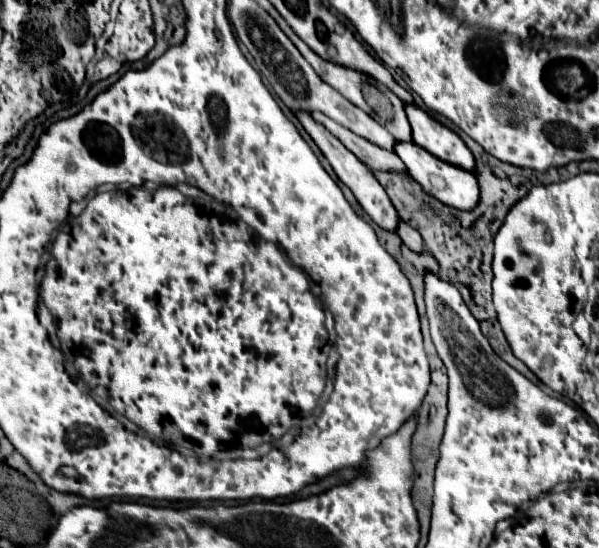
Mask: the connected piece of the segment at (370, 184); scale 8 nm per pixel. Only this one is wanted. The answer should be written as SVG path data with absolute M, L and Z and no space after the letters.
M297 111L295 117L297 117L299 123L303 125L303 129L311 135L311 139L313 139L315 145L321 149L321 153L327 157L327 161L331 163L331 167L333 167L333 171L337 173L337 177L353 191L353 195L357 197L357 201L361 203L361 207L371 215L371 219L373 219L379 227L383 227L383 229L387 229L387 231L395 231L395 229L397 229L397 221L399 221L397 211L393 209L389 197L385 197L385 189L379 185L379 181L373 177L373 173L371 173L349 149L345 149L345 145L343 145L339 139L335 139L323 125L319 125L317 121L313 121L313 117L311 117L307 111Z

